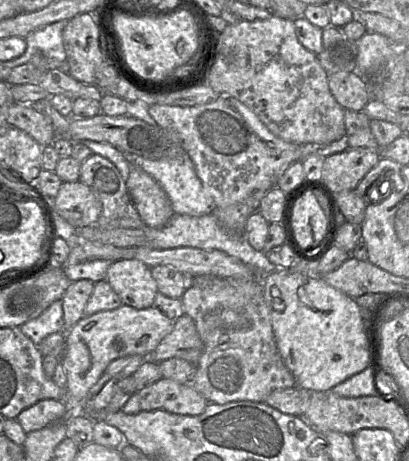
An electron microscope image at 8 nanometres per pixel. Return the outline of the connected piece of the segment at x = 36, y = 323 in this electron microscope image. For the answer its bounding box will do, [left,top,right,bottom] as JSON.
[20,300,64,346]

